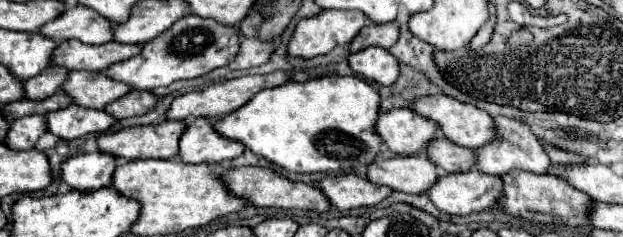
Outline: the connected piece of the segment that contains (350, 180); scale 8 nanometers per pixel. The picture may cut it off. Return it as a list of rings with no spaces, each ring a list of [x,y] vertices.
[[[328,175],[318,181],[318,189],[330,201],[330,205],[338,211],[358,209],[358,207],[372,207],[386,199],[392,189],[372,185],[370,181],[356,177],[356,175]]]

